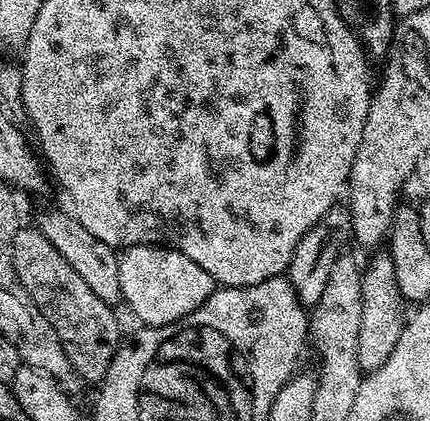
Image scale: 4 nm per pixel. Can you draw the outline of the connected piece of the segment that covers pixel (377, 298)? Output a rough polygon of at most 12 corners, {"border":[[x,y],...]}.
{"border":[[390,251],[362,269],[360,373],[385,366],[405,323]]}

